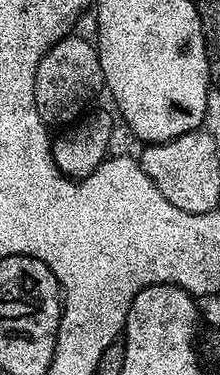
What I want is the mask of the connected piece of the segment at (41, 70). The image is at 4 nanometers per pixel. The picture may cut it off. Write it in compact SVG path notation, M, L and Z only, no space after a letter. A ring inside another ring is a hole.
M74 36L61 37L40 59L36 71L34 94L38 116L50 127L54 125L66 127L77 122L91 108L90 100L104 89L102 68L95 42Z

